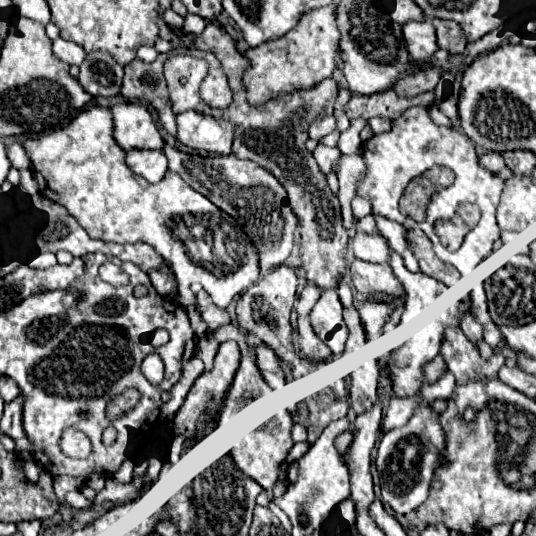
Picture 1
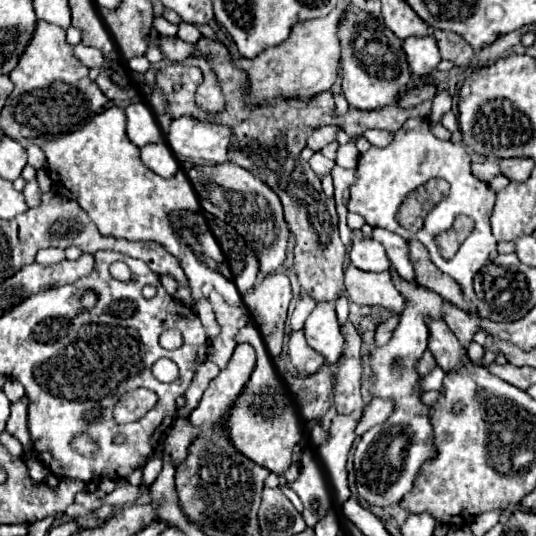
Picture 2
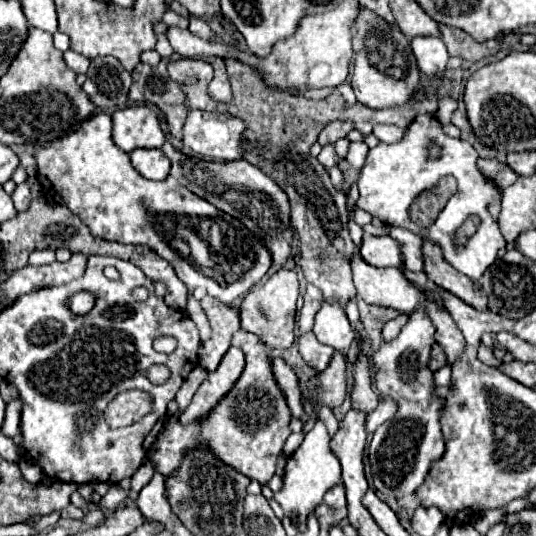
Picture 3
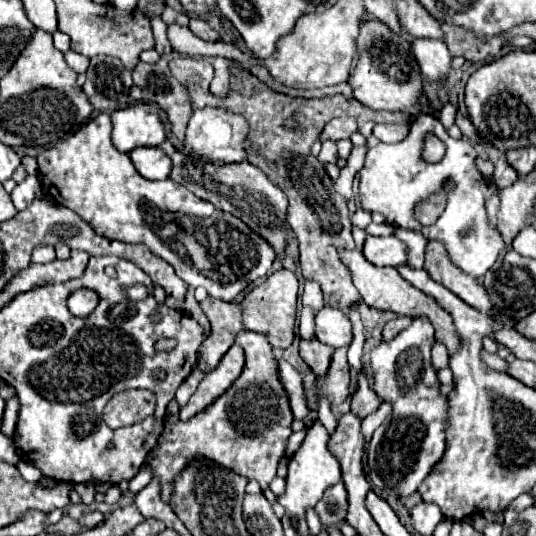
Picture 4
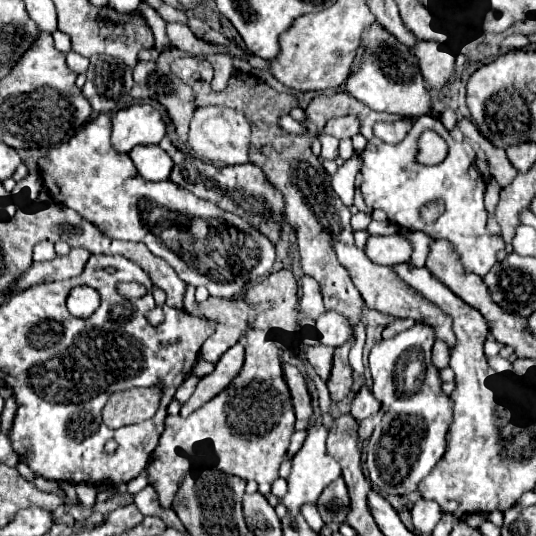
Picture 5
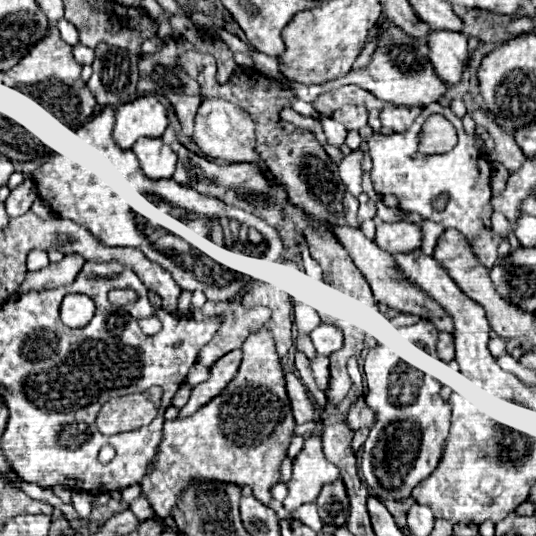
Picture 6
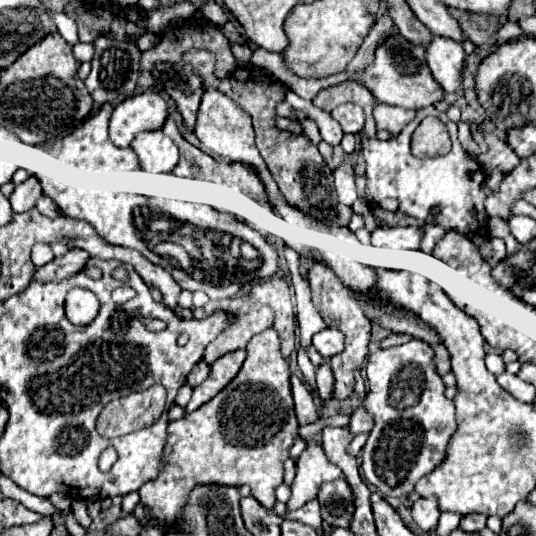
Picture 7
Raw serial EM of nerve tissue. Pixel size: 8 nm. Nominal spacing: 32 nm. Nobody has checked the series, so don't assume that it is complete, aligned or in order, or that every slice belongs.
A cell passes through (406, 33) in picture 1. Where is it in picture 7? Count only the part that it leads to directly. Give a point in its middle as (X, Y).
(446, 58)

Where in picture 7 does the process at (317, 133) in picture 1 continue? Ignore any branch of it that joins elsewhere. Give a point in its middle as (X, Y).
(353, 118)

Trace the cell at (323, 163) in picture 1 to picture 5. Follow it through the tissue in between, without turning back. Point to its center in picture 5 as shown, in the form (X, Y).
(330, 146)

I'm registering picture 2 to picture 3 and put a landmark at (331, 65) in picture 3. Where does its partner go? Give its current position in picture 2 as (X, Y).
(322, 69)

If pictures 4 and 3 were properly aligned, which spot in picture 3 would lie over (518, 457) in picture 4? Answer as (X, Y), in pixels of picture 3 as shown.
(518, 457)

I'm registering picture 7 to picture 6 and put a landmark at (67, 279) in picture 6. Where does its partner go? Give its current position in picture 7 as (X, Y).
(71, 275)

